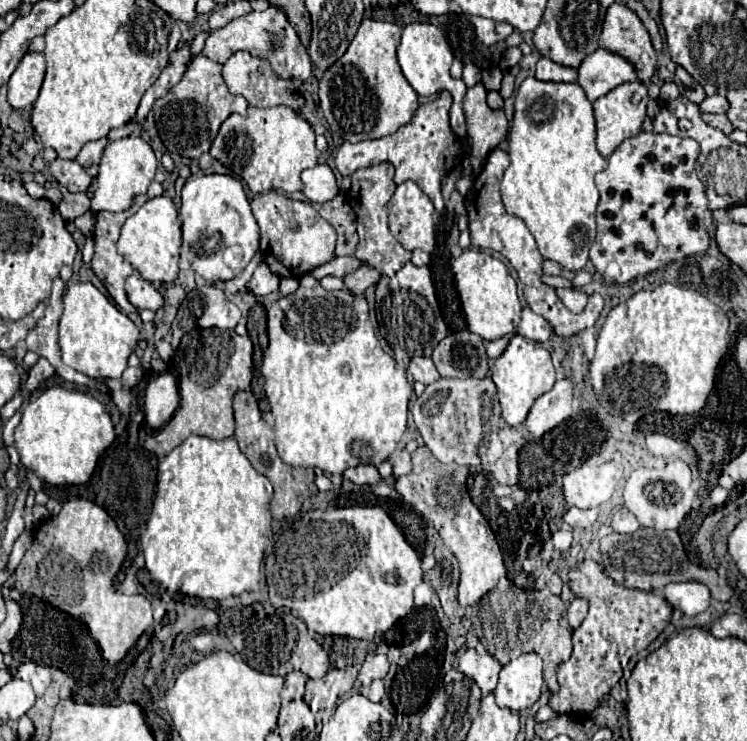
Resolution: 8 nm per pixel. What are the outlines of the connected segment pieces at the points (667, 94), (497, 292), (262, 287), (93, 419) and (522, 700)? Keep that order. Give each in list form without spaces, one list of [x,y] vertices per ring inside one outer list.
[[[666,82],[660,89],[658,100],[660,102],[670,102],[680,96],[677,85],[674,82]]]
[[[471,247],[467,248],[469,250],[463,250],[463,254],[451,265],[455,282],[457,282],[457,292],[461,298],[461,306],[465,312],[467,328],[479,334],[483,340],[497,340],[501,336],[513,334],[521,318],[517,284],[513,276],[509,274],[507,266],[499,258]]]
[[[261,262],[255,268],[255,274],[253,274],[251,282],[249,282],[249,290],[255,296],[267,296],[267,294],[275,292],[277,288],[279,288],[279,276],[273,274],[265,262]]]
[[[61,386],[47,388],[39,398],[31,400],[23,408],[23,416],[19,426],[15,428],[15,448],[19,452],[21,462],[35,472],[43,482],[51,486],[67,486],[67,484],[85,484],[87,483],[99,461],[99,456],[107,449],[107,446],[115,440],[111,416],[105,410],[105,406],[79,390],[65,390]]]
[[[535,652],[521,654],[499,672],[499,684],[493,690],[499,706],[513,712],[531,708],[543,688],[543,662]]]

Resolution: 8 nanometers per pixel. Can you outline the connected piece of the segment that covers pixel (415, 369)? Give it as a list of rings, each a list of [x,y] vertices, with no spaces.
[[[411,358],[409,362],[409,372],[413,374],[415,380],[423,382],[423,384],[431,384],[439,378],[439,372],[435,370],[435,364],[431,358]]]

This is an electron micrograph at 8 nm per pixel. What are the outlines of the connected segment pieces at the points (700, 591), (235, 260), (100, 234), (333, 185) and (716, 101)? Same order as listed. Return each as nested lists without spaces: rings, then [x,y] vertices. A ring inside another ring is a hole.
[[[671,582],[663,588],[663,594],[673,604],[673,608],[679,608],[687,616],[697,616],[705,612],[711,602],[709,588],[701,582]]]
[[[227,174],[191,175],[181,192],[181,220],[183,220],[183,246],[189,248],[189,258],[193,270],[207,282],[231,280],[235,278],[259,252],[259,226],[251,214],[249,200],[245,196],[243,184]]]
[[[139,196],[139,198],[135,200],[135,204],[133,204],[129,210],[125,210],[125,212],[119,212],[119,214],[113,214],[113,212],[99,212],[99,214],[97,214],[97,224],[95,224],[95,234],[93,234],[95,256],[93,256],[93,260],[91,260],[91,268],[93,268],[95,276],[105,284],[107,292],[109,292],[111,298],[117,302],[117,306],[121,306],[125,312],[131,312],[131,302],[127,300],[127,294],[125,294],[125,290],[123,290],[123,284],[125,284],[125,280],[131,276],[133,268],[131,268],[131,264],[129,264],[123,256],[117,254],[115,244],[117,244],[117,240],[119,240],[119,230],[121,230],[123,222],[125,222],[129,216],[133,216],[143,204],[145,204],[145,196]]]
[[[317,164],[313,168],[307,168],[301,174],[301,180],[305,184],[303,194],[309,198],[309,202],[329,202],[335,198],[335,194],[339,192],[337,182],[335,182],[335,174],[327,164]]]
[[[707,96],[701,104],[699,104],[701,112],[727,112],[729,110],[729,100],[725,96]]]

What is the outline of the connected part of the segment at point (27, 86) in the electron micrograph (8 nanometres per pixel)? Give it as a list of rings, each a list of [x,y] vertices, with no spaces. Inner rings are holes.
[[[27,52],[7,82],[7,102],[13,108],[31,108],[45,78],[43,52]]]

